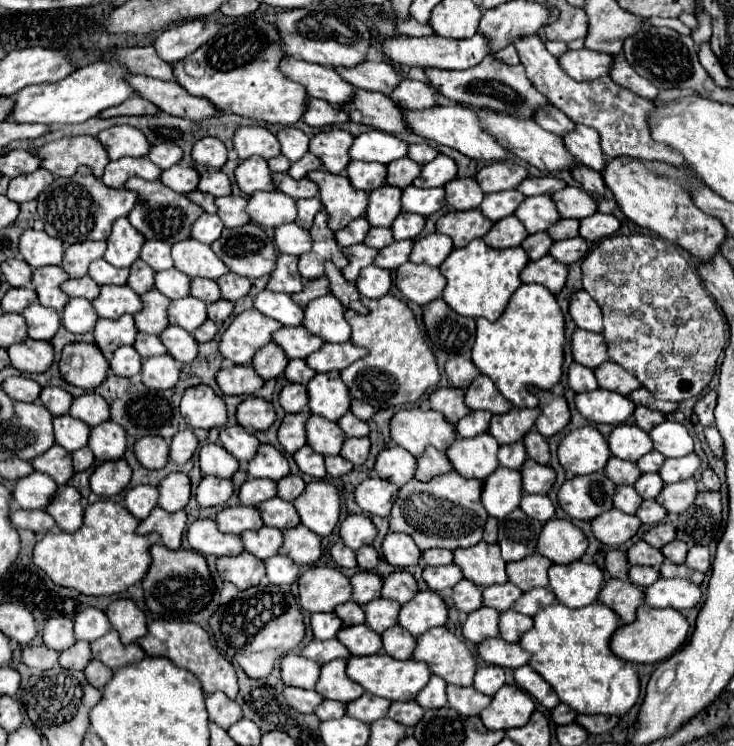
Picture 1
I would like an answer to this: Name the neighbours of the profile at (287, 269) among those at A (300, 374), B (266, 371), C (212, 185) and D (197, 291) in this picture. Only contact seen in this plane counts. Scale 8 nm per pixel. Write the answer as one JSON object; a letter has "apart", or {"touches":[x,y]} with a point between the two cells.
{"A":"apart","B":"apart","C":"apart","D":"apart"}

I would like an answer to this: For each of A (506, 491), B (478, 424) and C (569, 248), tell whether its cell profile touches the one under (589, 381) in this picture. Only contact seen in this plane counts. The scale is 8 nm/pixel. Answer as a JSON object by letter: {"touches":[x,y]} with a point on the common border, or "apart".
{"A":"apart","B":"apart","C":"apart"}

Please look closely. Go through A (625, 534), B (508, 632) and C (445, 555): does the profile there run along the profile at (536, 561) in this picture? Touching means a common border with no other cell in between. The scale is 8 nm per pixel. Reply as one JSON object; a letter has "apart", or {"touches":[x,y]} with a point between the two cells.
{"A":"apart","B":"apart","C":"apart"}

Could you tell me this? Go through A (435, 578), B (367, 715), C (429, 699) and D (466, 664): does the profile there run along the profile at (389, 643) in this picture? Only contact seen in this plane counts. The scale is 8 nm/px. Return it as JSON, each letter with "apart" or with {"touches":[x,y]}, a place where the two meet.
{"A":"apart","B":"apart","C":"apart","D":{"touches":[414,647]}}

